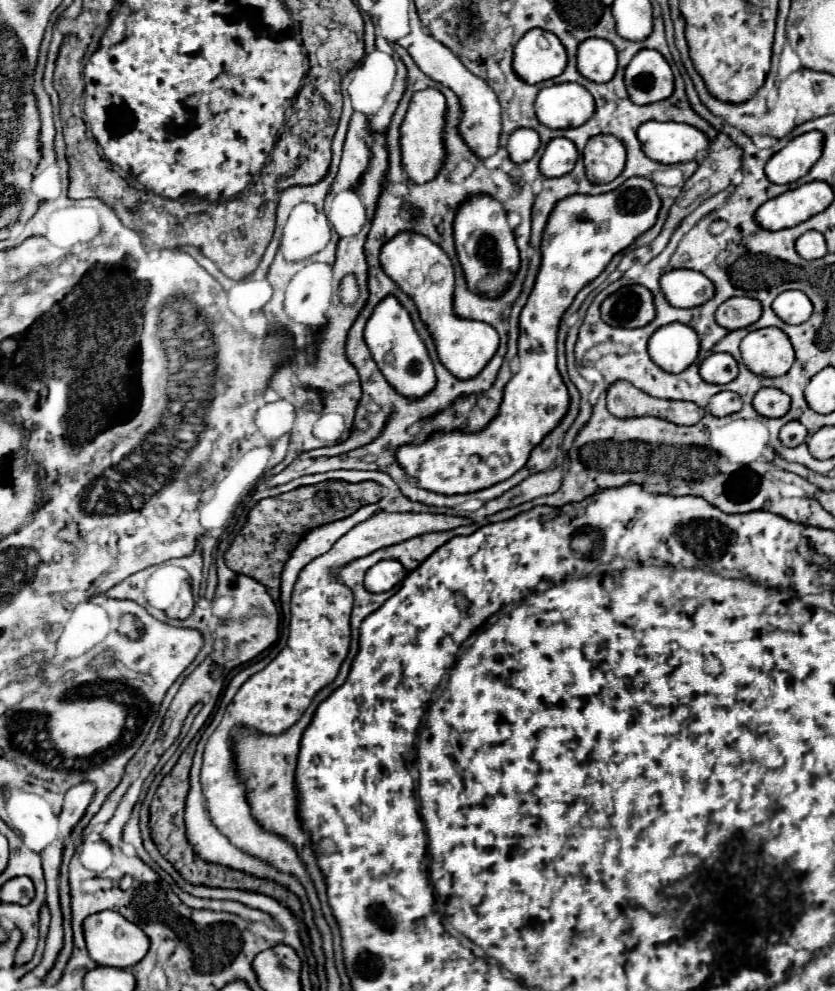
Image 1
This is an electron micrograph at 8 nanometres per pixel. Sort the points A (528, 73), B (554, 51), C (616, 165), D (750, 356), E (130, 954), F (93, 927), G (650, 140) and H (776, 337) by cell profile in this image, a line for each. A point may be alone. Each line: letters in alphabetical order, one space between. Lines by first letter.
A B
C
D H
E F
G

